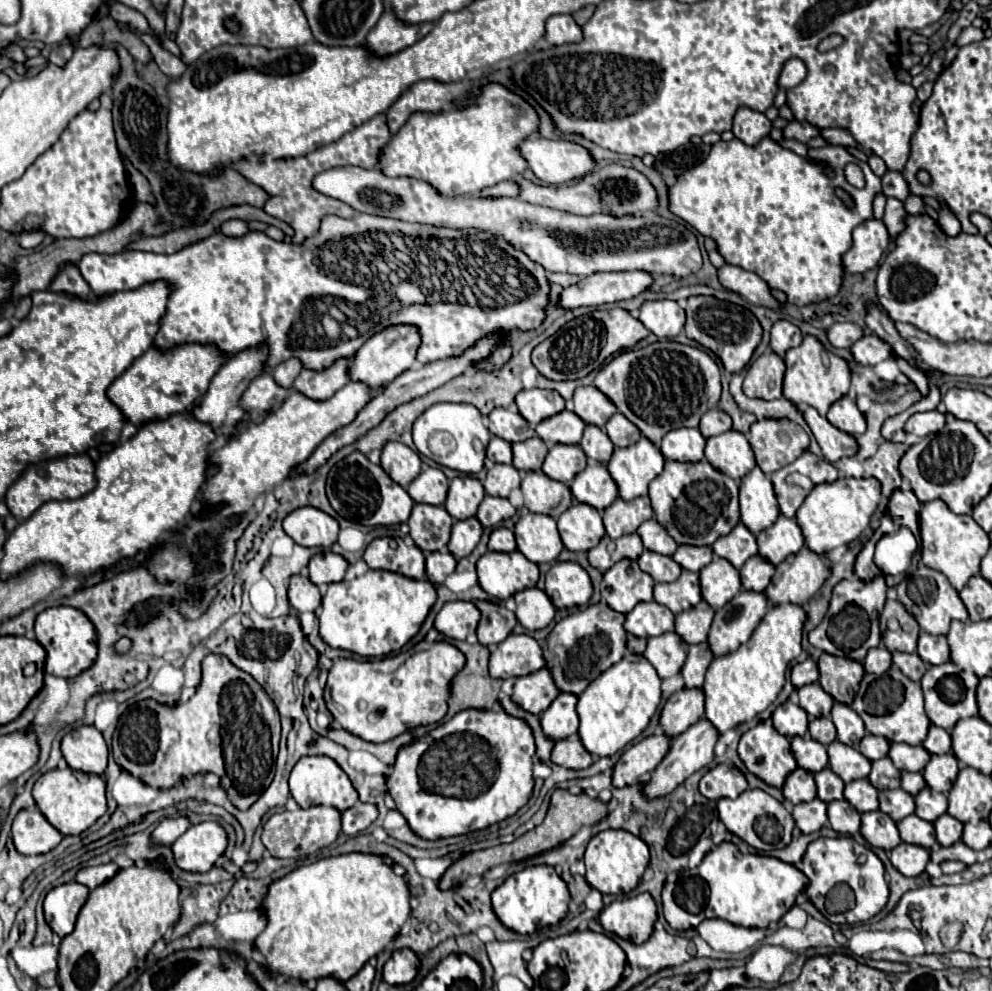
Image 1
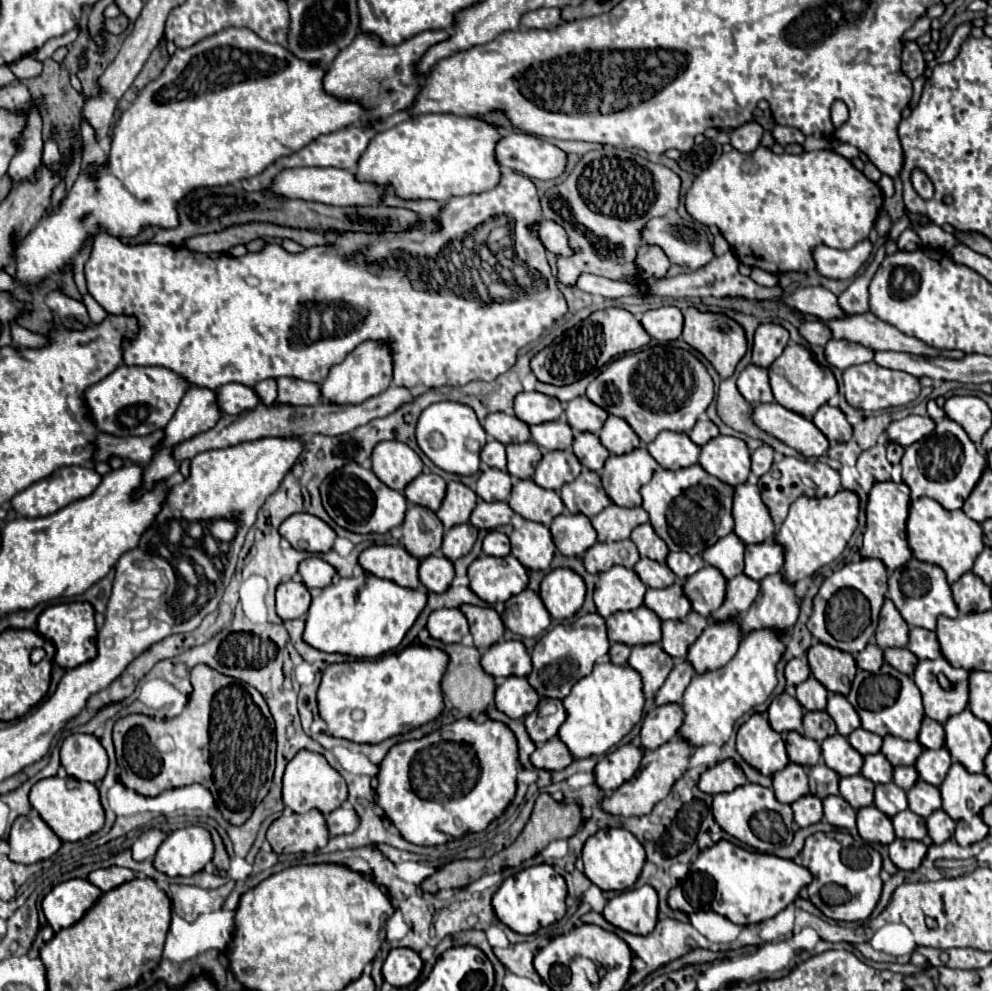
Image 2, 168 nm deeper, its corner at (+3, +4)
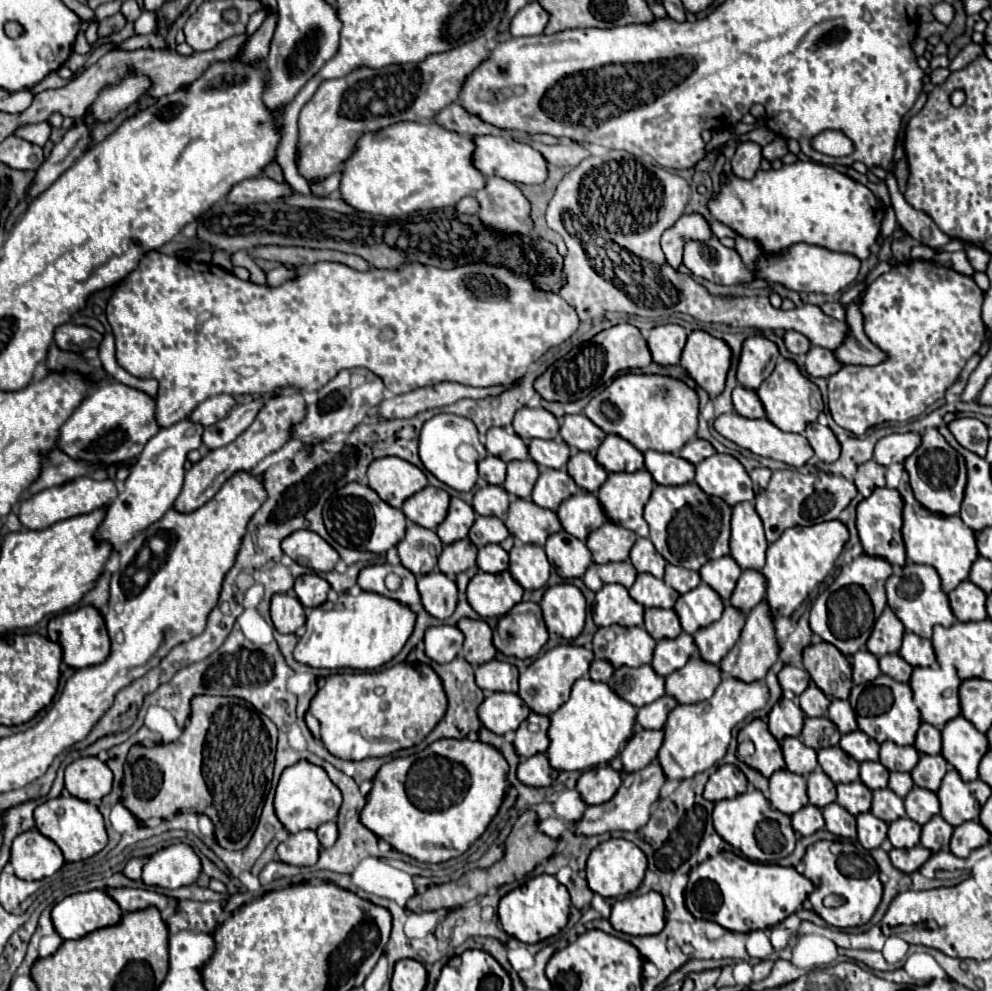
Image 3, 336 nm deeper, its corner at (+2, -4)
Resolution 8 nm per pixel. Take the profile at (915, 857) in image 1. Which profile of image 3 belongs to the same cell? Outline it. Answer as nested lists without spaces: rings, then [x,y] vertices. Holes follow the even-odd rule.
[[[916,845],[912,849],[892,849],[890,851],[890,861],[902,873],[914,873],[914,871],[918,871],[922,867],[922,863],[930,855],[932,855],[932,851],[928,851],[922,845]]]

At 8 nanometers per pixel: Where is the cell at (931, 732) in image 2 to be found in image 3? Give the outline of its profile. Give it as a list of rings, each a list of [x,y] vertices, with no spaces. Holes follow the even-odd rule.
[[[922,723],[914,741],[914,747],[926,755],[938,755],[942,751],[942,735],[934,725]]]

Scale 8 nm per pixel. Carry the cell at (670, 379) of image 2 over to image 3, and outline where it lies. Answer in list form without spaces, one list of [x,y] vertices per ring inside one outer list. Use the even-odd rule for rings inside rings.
[[[624,373],[618,375],[604,391],[600,391],[596,397],[590,399],[590,403],[584,409],[584,415],[594,421],[604,433],[616,433],[630,441],[640,451],[664,451],[664,453],[680,453],[684,443],[696,435],[698,429],[698,411],[700,411],[700,399],[694,389],[690,389],[684,381],[658,375],[658,373]]]

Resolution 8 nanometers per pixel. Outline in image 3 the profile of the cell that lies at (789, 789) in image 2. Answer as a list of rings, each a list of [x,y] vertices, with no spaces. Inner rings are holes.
[[[780,769],[770,777],[770,801],[774,809],[794,815],[798,809],[808,805],[806,795],[806,779],[790,773],[788,769]]]

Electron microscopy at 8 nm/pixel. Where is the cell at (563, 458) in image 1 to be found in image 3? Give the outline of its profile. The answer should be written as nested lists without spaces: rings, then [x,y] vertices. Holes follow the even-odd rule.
[[[542,469],[534,491],[532,501],[546,509],[556,509],[566,497],[578,493],[576,481],[568,475],[566,469]]]

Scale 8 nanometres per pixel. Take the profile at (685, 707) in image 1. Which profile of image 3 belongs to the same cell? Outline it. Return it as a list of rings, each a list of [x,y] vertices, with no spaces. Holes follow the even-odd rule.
[[[642,729],[642,731],[638,731],[626,743],[626,747],[620,753],[622,763],[624,763],[622,771],[626,771],[626,773],[640,771],[646,765],[650,765],[658,757],[662,741],[664,741],[662,729]]]

